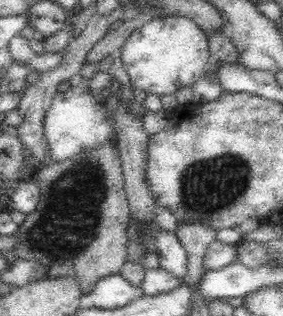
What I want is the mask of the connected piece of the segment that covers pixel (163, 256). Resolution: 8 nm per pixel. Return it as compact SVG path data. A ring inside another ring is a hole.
M158 226L155 246L159 253L159 266L183 279L187 270L187 253L177 235Z

